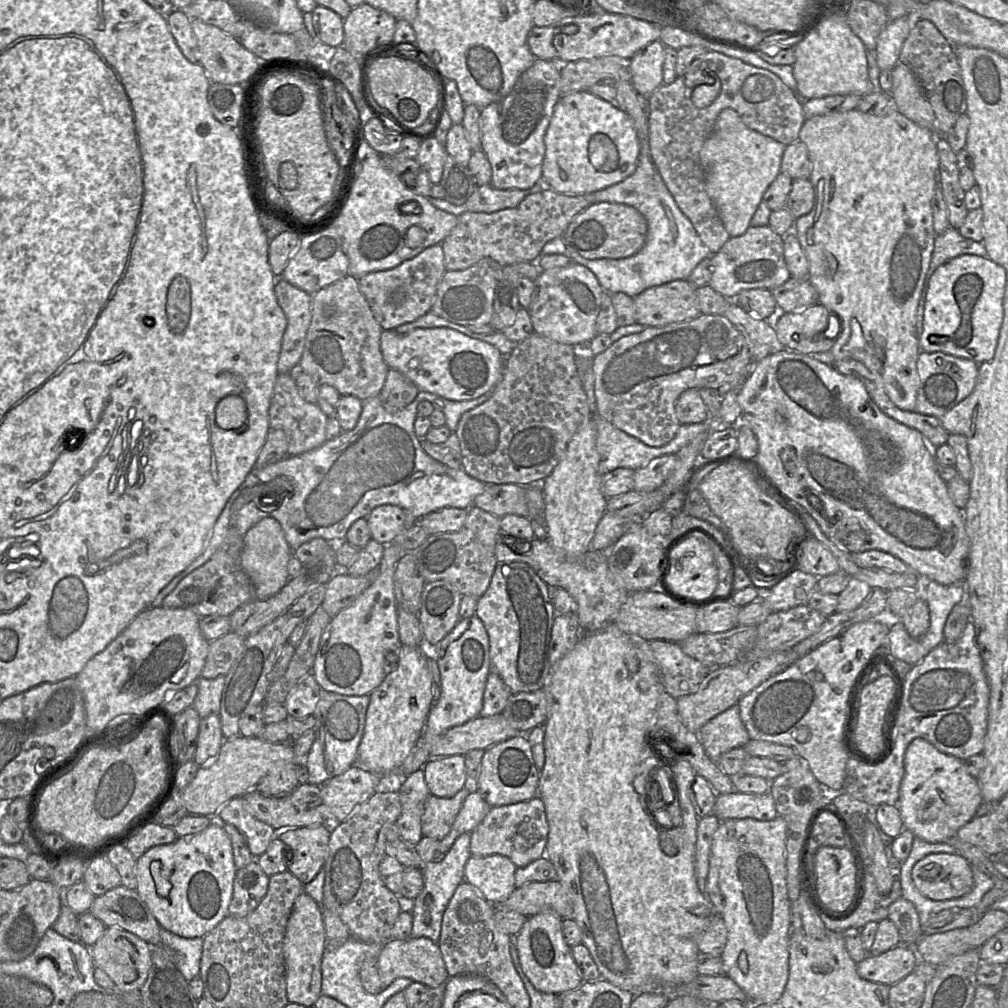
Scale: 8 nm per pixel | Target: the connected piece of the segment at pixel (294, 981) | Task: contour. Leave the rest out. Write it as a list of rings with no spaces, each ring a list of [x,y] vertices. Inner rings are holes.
[[[305,891],[294,901],[288,919],[284,942],[283,957],[285,964],[286,994],[288,1002],[313,1006],[321,995],[321,962],[326,947],[322,906]]]

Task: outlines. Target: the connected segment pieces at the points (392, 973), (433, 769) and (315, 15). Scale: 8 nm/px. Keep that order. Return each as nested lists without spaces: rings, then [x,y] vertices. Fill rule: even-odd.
[[[425,937],[389,940],[381,948],[377,969],[383,984],[383,990],[392,981],[402,977],[422,983],[427,988],[435,988],[445,984],[449,978],[438,944]]]
[[[463,755],[430,759],[423,766],[424,779],[431,795],[449,798],[465,788]]]
[[[317,5],[312,11],[312,22],[320,41],[331,47],[344,44],[344,19],[332,9]]]

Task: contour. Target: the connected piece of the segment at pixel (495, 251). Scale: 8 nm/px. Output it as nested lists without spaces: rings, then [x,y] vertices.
[[[545,186],[544,189],[540,192],[532,193],[527,195],[520,203],[518,206],[514,208],[508,208],[504,210],[500,210],[497,212],[493,213],[481,213],[481,212],[465,212],[457,217],[457,224],[453,228],[453,230],[450,232],[450,234],[443,240],[441,243],[443,252],[444,252],[444,265],[447,270],[453,270],[453,271],[458,271],[458,270],[465,270],[476,263],[478,263],[480,260],[484,258],[490,258],[493,259],[494,261],[498,262],[502,267],[507,266],[507,265],[514,265],[519,262],[530,262],[536,257],[539,257],[541,254],[541,249],[544,246],[546,242],[549,240],[562,236],[563,233],[565,232],[566,228],[568,227],[568,224],[571,222],[571,220],[582,210],[587,208],[591,203],[588,201],[585,195],[566,195],[566,194],[561,194],[558,192],[555,192],[553,189],[550,187]]]

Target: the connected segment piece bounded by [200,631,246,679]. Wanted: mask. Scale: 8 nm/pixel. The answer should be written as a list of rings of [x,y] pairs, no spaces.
[[[230,631],[211,641],[200,677],[214,679],[219,675],[226,675],[241,654],[245,638]]]

